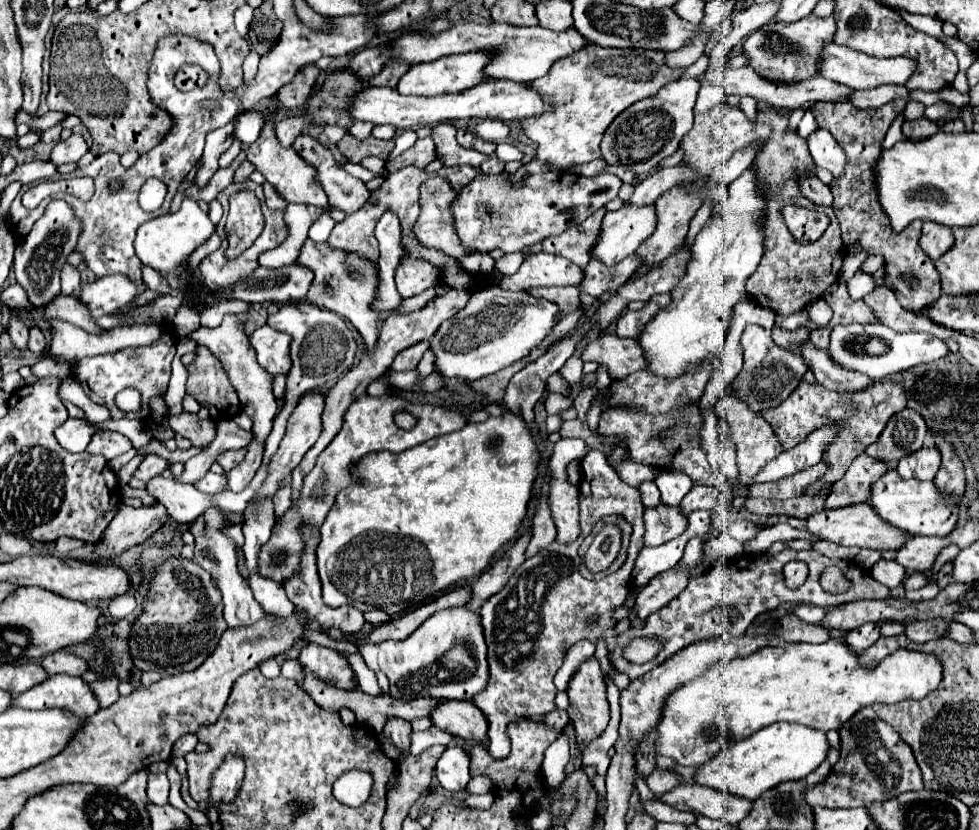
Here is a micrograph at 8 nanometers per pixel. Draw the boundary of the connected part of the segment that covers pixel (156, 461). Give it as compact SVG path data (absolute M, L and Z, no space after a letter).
M151 454L151 456L147 456L147 458L141 462L141 466L137 468L137 472L135 472L133 476L139 478L139 480L143 480L143 482L147 482L149 478L153 478L153 476L157 476L157 474L163 474L169 466L171 466L169 460L157 456L157 454Z

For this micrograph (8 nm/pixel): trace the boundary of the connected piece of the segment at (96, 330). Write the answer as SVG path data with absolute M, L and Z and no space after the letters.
M59 294L49 302L49 306L43 306L43 312L49 320L65 320L79 328L83 328L89 334L103 334L105 330L95 324L93 318L89 318L89 312L85 312L85 306L73 298L73 294Z

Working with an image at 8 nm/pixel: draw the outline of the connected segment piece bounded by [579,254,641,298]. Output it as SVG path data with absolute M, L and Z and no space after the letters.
M633 254L633 258L625 258L625 262L619 262L617 266L601 266L601 262L591 260L583 270L585 278L579 288L589 296L599 298L605 290L619 288L637 270L637 266L641 266L641 262L637 262L637 254Z

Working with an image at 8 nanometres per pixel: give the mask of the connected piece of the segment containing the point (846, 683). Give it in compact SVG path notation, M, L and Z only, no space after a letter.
M829 638L823 644L809 642L785 642L781 646L765 646L747 658L735 658L731 662L715 662L703 676L675 690L665 706L657 726L655 748L663 756L671 756L681 766L703 766L713 758L723 744L731 744L751 736L753 732L773 722L797 722L813 726L817 730L841 728L853 714L873 704L897 704L903 700L921 700L929 692L937 690L943 678L941 660L935 654L921 654L917 650L895 650L879 664L865 668L859 664L861 652L849 648L843 638Z

